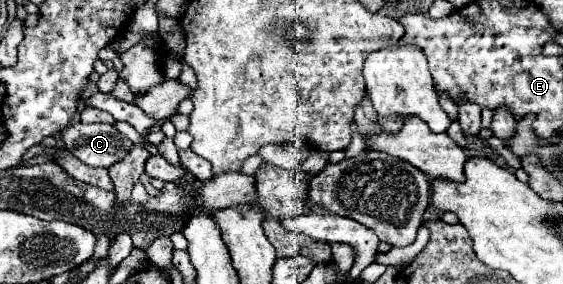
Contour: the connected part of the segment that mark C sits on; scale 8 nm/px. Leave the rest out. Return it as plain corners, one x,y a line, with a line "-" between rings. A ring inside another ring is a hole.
73,124
61,132
65,148
83,164
93,168
109,168
133,146
129,138
117,132
111,124

